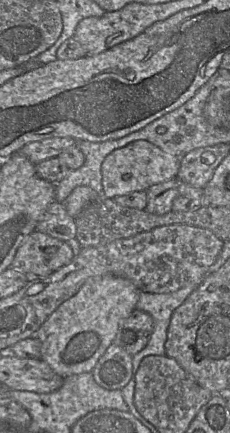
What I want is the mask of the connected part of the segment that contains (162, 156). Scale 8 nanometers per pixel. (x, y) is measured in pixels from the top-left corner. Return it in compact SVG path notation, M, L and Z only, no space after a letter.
M142 140L116 149L102 163L102 195L113 199L134 191L146 191L152 185L175 179L180 169L180 158Z

